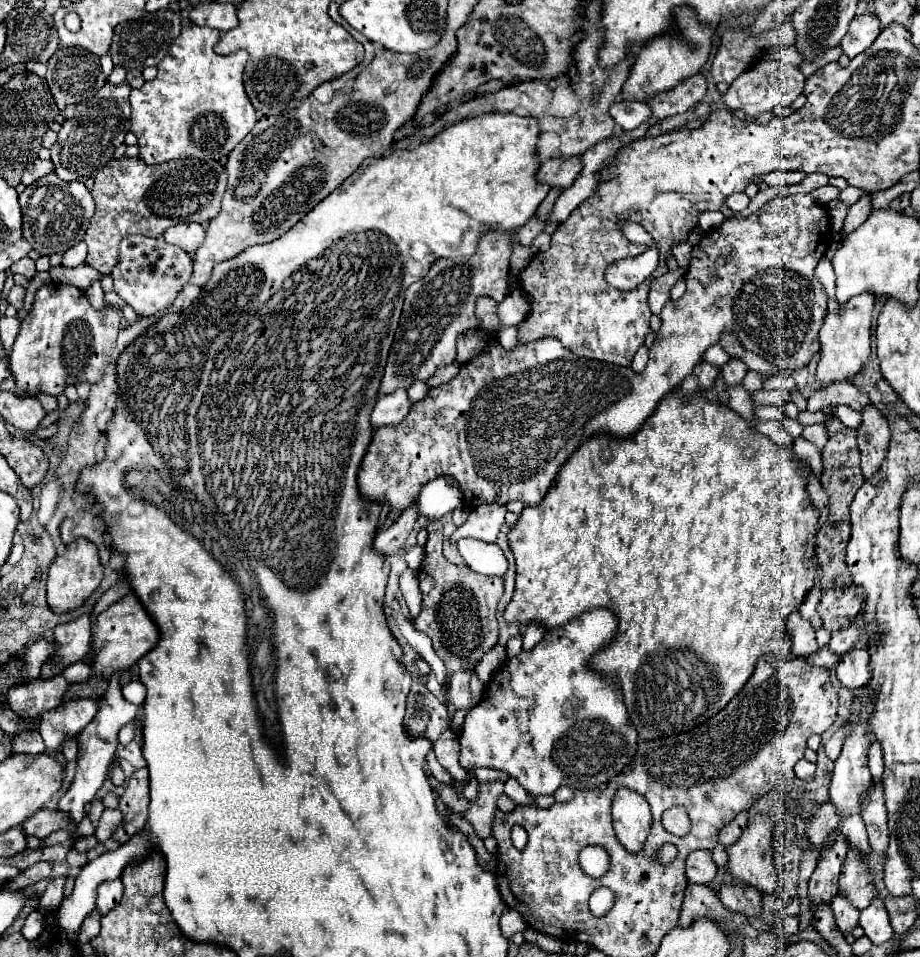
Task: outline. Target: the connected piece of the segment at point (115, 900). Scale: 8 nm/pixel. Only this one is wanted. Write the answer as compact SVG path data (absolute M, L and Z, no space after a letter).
M114 879L114 881L104 881L100 887L98 887L98 899L96 899L96 911L100 915L106 915L110 913L118 903L120 903L120 897L124 893L124 887L122 887L122 881L120 879Z

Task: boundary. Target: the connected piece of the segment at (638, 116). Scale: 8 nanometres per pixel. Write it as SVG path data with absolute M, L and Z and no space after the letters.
M618 101L618 103L612 103L608 113L626 131L638 127L642 121L646 121L646 117L650 117L650 109L642 101L640 103L638 101Z

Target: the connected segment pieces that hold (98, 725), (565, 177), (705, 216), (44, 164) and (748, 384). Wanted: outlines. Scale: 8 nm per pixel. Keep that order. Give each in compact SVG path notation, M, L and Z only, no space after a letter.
M116 673L116 677L112 677L112 681L108 683L108 693L104 699L98 701L100 705L100 711L98 715L94 717L94 721L78 735L78 741L80 741L80 751L78 751L78 767L76 767L76 777L70 785L70 789L62 795L62 799L58 801L58 811L66 813L68 819L72 823L80 823L82 817L84 817L84 807L94 799L96 791L102 787L106 775L108 775L108 767L114 759L114 751L118 747L118 731L136 719L136 713L138 713L138 707L124 701L122 699L122 693L120 693L120 675L122 673Z
M558 157L558 159L548 159L540 171L538 171L538 181L548 183L552 187L570 187L576 175L582 169L582 159L580 157Z
M706 211L706 213L700 213L698 217L698 225L704 229L704 231L712 231L716 225L720 225L726 217L720 213L720 211Z
M36 159L34 163L30 163L30 165L22 171L22 183L24 183L24 185L30 185L30 183L34 183L36 179L48 175L50 171L54 171L54 165L52 165L50 159L46 159L46 161Z
M748 371L746 377L744 377L744 381L742 381L742 385L744 385L746 391L754 393L754 391L760 391L760 389L762 389L762 383L764 383L766 379L768 379L768 375L762 375L762 373L758 373L758 371Z

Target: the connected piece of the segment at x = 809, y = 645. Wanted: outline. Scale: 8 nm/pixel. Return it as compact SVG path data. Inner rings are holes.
M794 611L788 619L788 635L792 637L792 655L808 657L818 651L812 623L808 619L802 619L798 611Z

